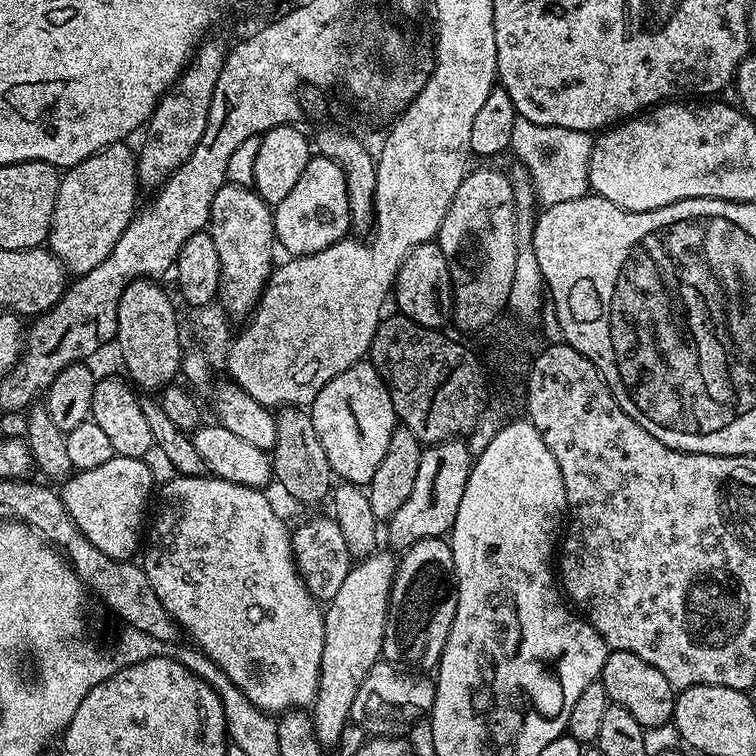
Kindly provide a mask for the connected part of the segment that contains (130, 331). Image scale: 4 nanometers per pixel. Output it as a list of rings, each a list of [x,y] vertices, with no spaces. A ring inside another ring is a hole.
[[[152,278],[135,280],[126,286],[118,308],[118,345],[127,379],[140,390],[163,390],[181,371],[180,324],[172,300]]]

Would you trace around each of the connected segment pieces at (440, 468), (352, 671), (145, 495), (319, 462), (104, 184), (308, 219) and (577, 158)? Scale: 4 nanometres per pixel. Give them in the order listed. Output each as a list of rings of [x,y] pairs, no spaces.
[[[460,438],[444,440],[421,451],[414,490],[410,490],[410,498],[402,502],[402,510],[398,510],[398,514],[394,514],[386,524],[388,540],[393,544],[393,549],[406,550],[423,540],[444,538],[451,533],[454,518],[458,518],[458,506],[462,506],[462,490],[466,490],[473,463],[474,457],[467,443]]]
[[[377,550],[353,565],[346,574],[346,582],[338,594],[327,605],[324,613],[324,645],[322,646],[322,666],[316,699],[310,708],[316,737],[321,746],[335,746],[342,738],[342,730],[350,723],[354,698],[370,670],[381,659],[384,651],[384,635],[388,621],[388,597],[392,594],[392,583],[396,577],[397,557],[391,551]]]
[[[115,455],[110,462],[94,466],[94,470],[77,471],[63,481],[59,489],[60,500],[78,530],[82,530],[84,537],[94,542],[102,554],[115,560],[132,560],[135,552],[141,551],[142,533],[146,528],[144,511],[148,508],[148,499],[154,496],[152,468],[148,462],[144,458]]]
[[[285,406],[275,413],[276,445],[272,448],[272,474],[275,483],[284,487],[284,492],[300,504],[318,504],[327,501],[334,487],[334,473],[322,442],[318,442],[318,430],[314,430],[311,415],[303,407]]]
[[[127,143],[111,144],[90,158],[78,162],[73,168],[67,169],[60,177],[58,198],[52,215],[52,228],[48,231],[47,247],[55,254],[73,277],[86,274],[98,266],[114,250],[114,242],[122,238],[122,230],[132,221],[138,211],[136,204],[136,157],[137,153],[128,149]]]
[[[321,154],[313,155],[311,162],[302,170],[302,178],[298,178],[294,190],[282,198],[280,204],[275,205],[274,215],[276,217],[276,238],[279,247],[288,251],[289,257],[310,256],[315,252],[322,252],[337,244],[339,240],[345,239],[350,232],[351,212],[350,203],[347,202],[347,186],[343,169],[330,157]]]
[[[516,119],[512,135],[511,151],[528,171],[530,187],[537,201],[544,208],[558,202],[570,202],[574,198],[589,195],[588,171],[594,143],[593,133],[582,130],[566,130],[558,126],[542,126],[529,120]]]

